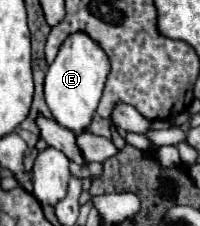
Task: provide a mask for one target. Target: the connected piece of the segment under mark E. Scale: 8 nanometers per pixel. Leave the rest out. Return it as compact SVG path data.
M74 33L70 35L60 51L56 61L50 65L46 79L44 79L44 97L46 105L62 127L70 131L84 131L92 123L92 115L96 113L96 107L100 103L106 77L110 73L110 63L102 47L92 41L86 33Z

